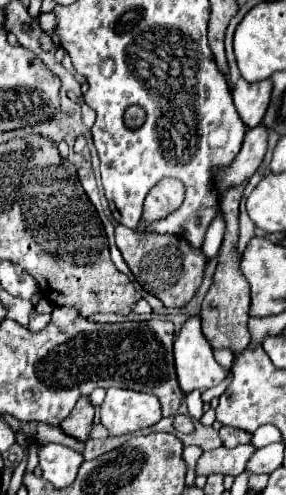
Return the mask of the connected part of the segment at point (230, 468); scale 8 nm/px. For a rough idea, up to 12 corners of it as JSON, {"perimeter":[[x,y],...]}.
{"perimeter":[[254,446],[208,450],[198,474],[238,476]]}

